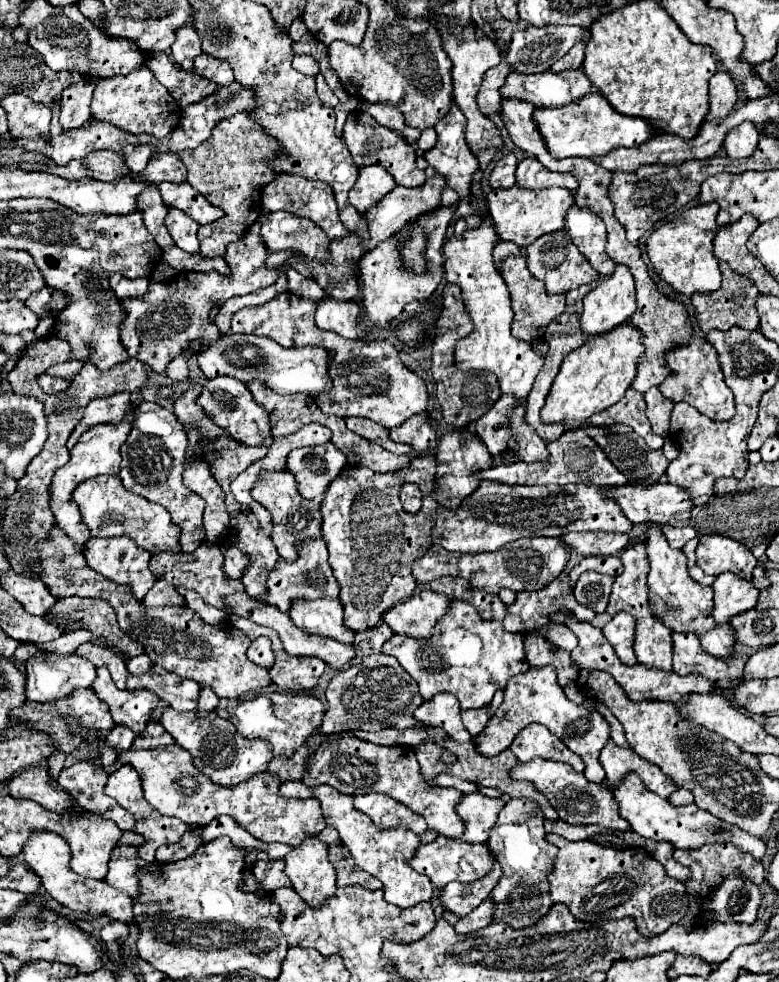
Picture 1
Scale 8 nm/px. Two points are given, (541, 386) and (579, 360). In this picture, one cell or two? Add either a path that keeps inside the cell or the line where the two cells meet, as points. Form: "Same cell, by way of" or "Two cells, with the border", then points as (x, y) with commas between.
Two cells, with the border (557, 423), (543, 422), (540, 415), (541, 410), (545, 406), (549, 390), (559, 373), (563, 360), (571, 352), (583, 346), (586, 343), (587, 336)

